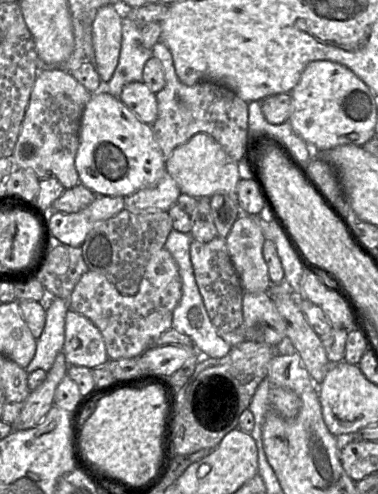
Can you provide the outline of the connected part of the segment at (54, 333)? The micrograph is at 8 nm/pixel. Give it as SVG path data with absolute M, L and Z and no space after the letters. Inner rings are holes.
M56 297L46 310L45 327L37 339L36 352L25 368L28 374L37 369L49 371L57 357L63 351L65 340L65 318L69 310L69 303Z

